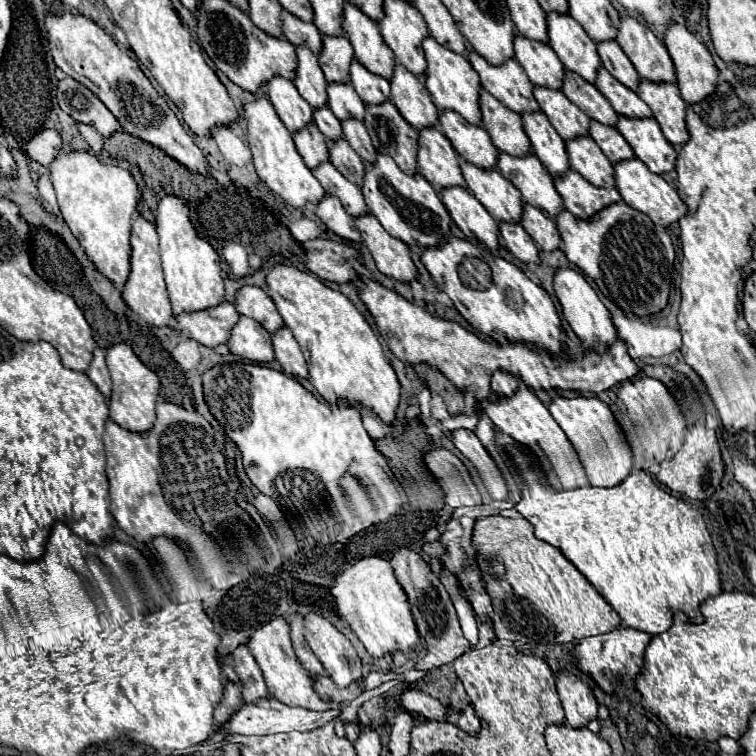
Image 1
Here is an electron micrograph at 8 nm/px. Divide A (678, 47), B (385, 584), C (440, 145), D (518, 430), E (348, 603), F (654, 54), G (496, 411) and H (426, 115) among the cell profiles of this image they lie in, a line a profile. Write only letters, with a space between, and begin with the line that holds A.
A
B E
C
D G
F
H

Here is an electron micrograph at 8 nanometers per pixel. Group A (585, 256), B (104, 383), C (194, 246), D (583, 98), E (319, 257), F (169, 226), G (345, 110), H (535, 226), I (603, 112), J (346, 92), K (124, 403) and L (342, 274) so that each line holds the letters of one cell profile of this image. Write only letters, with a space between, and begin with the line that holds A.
A
B
C F
D I
E L
G J
H
K

